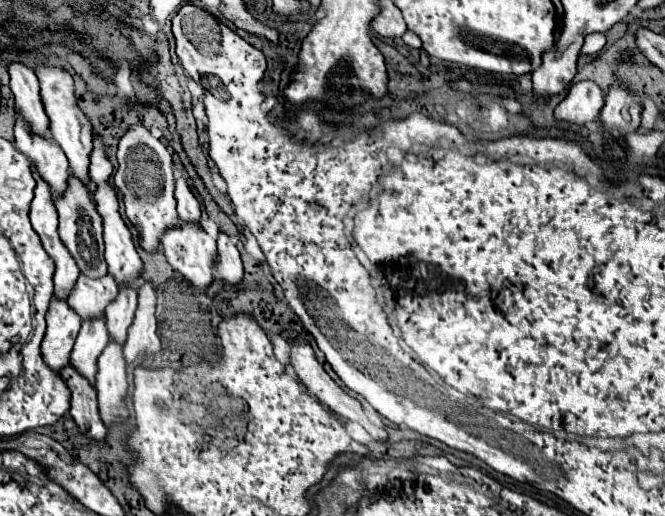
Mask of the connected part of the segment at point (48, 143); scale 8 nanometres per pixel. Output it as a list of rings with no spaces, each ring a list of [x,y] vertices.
[[[19,110],[15,112],[15,146],[35,162],[39,174],[51,186],[53,198],[63,194],[69,178],[69,162],[59,144],[51,138],[43,138],[35,134],[25,118],[21,118]]]

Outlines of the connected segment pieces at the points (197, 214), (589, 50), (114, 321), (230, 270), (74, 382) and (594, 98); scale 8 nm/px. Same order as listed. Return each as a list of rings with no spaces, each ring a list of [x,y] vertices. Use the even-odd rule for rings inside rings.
[[[183,176],[175,178],[175,198],[177,198],[177,214],[183,220],[191,220],[197,222],[201,218],[201,210],[199,210],[199,200],[195,198],[195,194],[191,192],[191,188],[187,186],[187,180]]]
[[[589,34],[589,36],[585,36],[583,52],[585,54],[597,54],[603,46],[605,46],[605,34]]]
[[[119,286],[115,302],[111,302],[111,306],[107,306],[105,310],[109,334],[117,342],[125,342],[135,308],[137,308],[137,292],[131,290],[129,286]]]
[[[219,230],[217,254],[219,254],[219,262],[215,262],[217,274],[227,282],[237,284],[243,278],[243,262],[237,246],[231,242],[231,238],[223,230]]]
[[[67,364],[63,368],[63,372],[59,372],[59,374],[71,388],[71,410],[69,412],[73,416],[75,424],[87,436],[91,436],[95,440],[103,440],[107,428],[99,416],[97,390],[81,374],[75,374],[75,370],[71,370],[71,364]]]
[[[591,80],[575,82],[567,94],[567,98],[557,106],[555,116],[573,124],[587,124],[597,118],[603,108],[605,94],[599,84]]]

